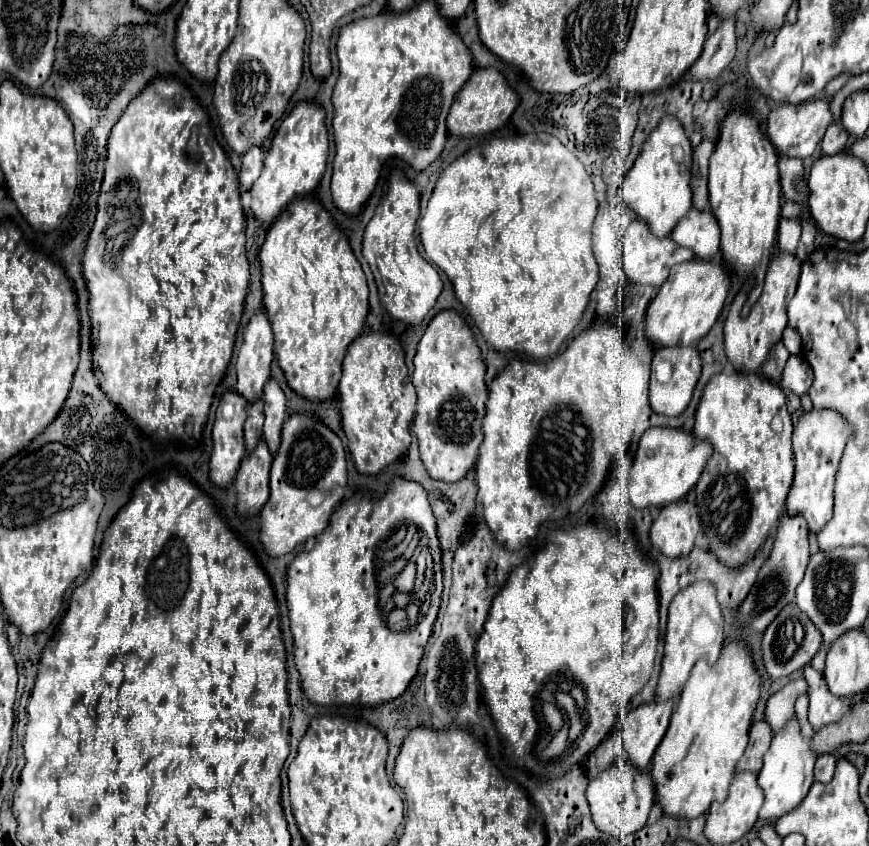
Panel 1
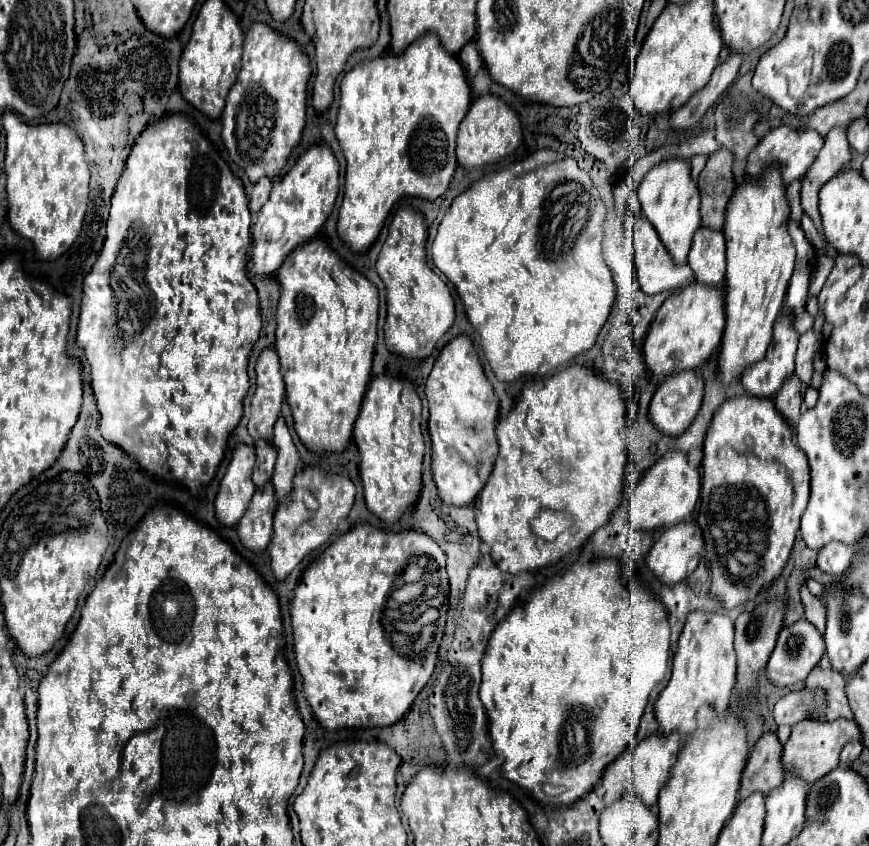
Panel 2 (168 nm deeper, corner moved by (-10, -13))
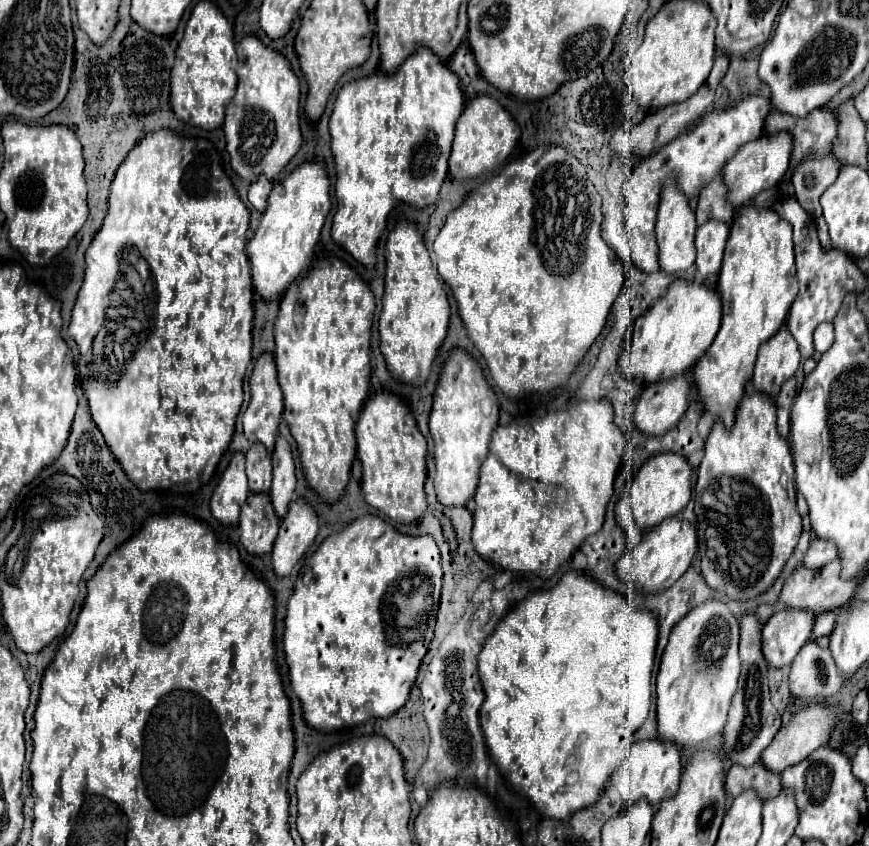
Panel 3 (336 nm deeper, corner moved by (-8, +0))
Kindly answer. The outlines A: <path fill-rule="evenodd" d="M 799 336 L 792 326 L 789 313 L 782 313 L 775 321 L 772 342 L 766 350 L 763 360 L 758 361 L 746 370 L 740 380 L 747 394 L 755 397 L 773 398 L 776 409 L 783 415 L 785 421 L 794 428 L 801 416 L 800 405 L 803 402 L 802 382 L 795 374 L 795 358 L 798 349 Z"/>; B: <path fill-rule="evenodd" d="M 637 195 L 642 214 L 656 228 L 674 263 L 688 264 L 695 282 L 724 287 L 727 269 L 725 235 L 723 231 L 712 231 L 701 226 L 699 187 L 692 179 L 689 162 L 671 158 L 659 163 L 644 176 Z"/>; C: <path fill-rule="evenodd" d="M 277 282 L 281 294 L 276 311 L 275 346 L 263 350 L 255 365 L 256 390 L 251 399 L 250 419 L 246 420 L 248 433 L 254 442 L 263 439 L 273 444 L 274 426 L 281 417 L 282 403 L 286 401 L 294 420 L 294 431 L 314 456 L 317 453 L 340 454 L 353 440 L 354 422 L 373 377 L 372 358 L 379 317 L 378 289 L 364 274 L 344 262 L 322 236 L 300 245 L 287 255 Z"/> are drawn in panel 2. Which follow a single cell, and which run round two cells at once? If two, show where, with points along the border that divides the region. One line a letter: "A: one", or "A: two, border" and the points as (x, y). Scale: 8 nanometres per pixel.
A: two, border (794, 374), (782, 384), (773, 397)
B: two, border (701, 226), (692, 236), (691, 246), (686, 259), (687, 263)
C: two, border (275, 346), (274, 349), (279, 362), (280, 374), (284, 383), (285, 400)

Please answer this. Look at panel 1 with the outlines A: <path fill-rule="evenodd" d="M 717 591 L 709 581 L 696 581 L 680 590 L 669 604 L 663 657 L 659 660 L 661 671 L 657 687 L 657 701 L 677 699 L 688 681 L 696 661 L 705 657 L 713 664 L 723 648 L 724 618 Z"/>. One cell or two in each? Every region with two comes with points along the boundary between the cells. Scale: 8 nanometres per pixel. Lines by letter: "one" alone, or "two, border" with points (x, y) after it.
A: one

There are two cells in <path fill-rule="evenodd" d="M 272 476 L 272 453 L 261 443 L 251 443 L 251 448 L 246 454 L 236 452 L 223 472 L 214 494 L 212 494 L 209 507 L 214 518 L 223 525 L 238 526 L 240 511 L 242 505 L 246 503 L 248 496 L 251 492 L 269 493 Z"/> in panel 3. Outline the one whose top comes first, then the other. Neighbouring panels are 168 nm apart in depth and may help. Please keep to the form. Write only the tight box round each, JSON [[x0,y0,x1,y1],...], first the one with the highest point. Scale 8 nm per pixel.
[[245,442,273,493],[210,452,251,525]]

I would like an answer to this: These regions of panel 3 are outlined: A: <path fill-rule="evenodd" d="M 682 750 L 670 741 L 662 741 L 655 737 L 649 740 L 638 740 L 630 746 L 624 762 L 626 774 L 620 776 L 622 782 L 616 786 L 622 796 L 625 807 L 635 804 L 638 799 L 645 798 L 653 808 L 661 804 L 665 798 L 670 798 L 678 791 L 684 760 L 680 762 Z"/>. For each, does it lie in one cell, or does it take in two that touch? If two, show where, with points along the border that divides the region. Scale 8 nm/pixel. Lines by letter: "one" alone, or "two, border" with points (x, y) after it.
A: one

